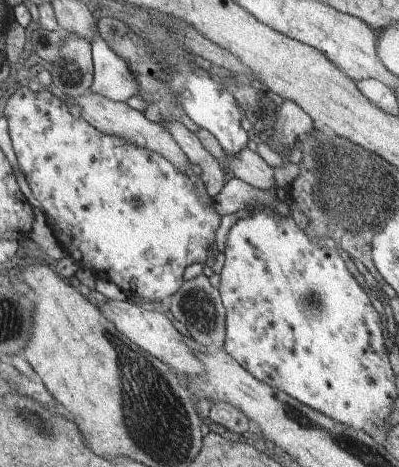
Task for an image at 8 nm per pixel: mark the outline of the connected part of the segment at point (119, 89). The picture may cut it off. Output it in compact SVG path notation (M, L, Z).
M98 35L91 43L93 84L90 93L115 102L126 102L136 96L138 86L128 64L107 46Z

